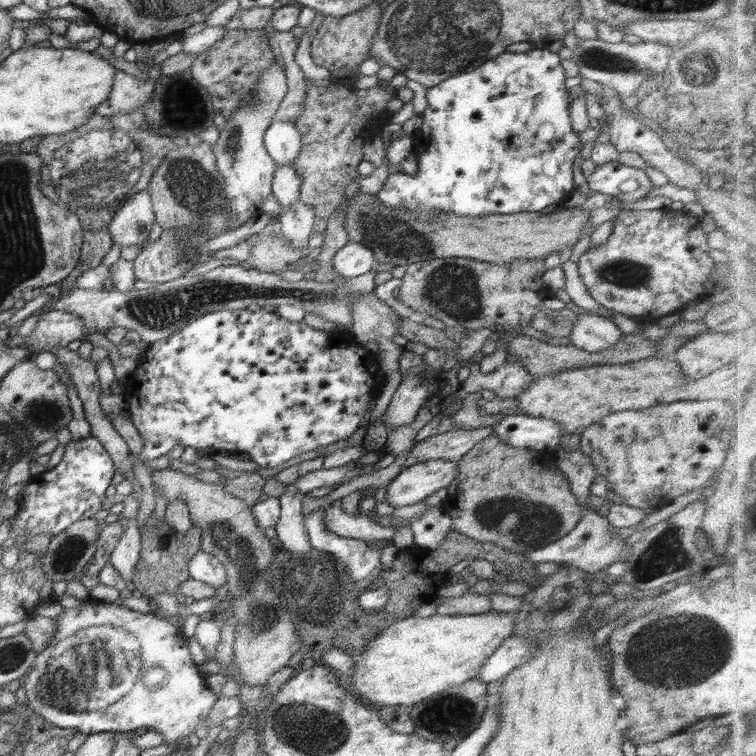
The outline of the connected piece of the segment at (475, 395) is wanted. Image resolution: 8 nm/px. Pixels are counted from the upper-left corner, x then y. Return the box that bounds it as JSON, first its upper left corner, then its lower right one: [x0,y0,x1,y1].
[451,391,505,428]

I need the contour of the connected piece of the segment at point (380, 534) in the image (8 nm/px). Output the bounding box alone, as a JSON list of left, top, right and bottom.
[324,499,394,543]

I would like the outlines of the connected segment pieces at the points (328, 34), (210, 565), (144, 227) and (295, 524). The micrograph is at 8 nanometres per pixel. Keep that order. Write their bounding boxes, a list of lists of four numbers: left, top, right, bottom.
[[310,3,384,72],[188,551,227,588],[108,186,156,247],[276,486,310,554]]

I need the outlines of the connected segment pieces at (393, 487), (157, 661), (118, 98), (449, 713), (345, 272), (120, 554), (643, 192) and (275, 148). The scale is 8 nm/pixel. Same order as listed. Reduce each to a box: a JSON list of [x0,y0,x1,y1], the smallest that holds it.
[[386,459,458,506],[19,598,218,751],[95,69,156,118],[412,680,491,742],[332,240,376,279],[109,515,141,585],[587,161,653,203],[264,121,301,165]]

